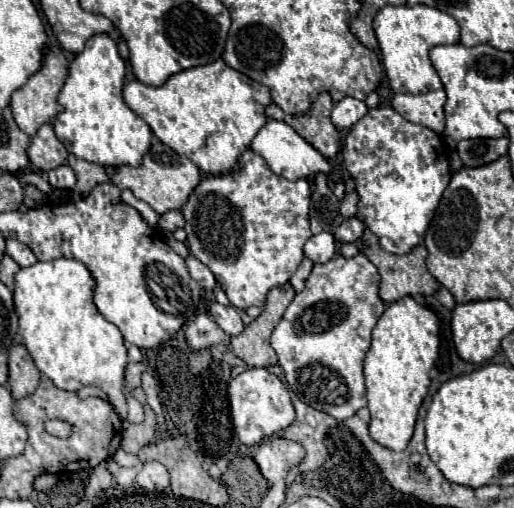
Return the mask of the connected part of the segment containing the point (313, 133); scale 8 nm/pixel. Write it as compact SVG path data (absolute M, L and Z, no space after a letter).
M321 93L317 101L311 105L311 109L305 115L289 115L281 111L275 103L271 103L265 113L269 119L279 119L291 125L307 143L315 145L323 157L333 159L339 151L339 131L333 127L329 113L333 109L333 101L329 93Z

